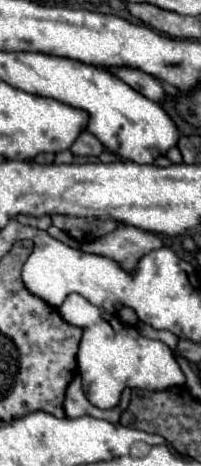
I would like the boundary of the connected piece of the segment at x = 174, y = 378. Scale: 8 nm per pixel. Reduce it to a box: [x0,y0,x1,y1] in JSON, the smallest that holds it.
[58,295,184,409]

